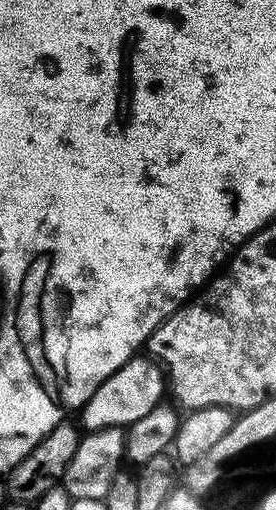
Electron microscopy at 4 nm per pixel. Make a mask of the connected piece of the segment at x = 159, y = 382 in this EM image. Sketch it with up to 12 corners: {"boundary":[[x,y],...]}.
{"boundary":[[152,357],[115,369],[85,406],[86,432],[128,429],[162,406],[164,366]]}

